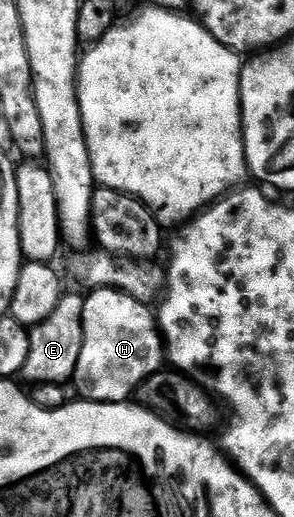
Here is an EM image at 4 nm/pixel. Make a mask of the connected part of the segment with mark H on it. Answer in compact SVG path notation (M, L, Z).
M97 288L92 291L93 295L88 295L85 298L85 307L83 308L83 352L79 352L79 364L75 368L71 382L72 385L77 385L77 390L82 399L86 402L124 402L128 403L129 398L138 393L144 382L153 374L156 374L158 370L162 369L163 363L166 361L167 355L165 352L165 347L163 345L163 339L161 337L161 332L159 329L158 319L155 317L146 303L135 300L130 294L125 293L124 290L120 288Z

